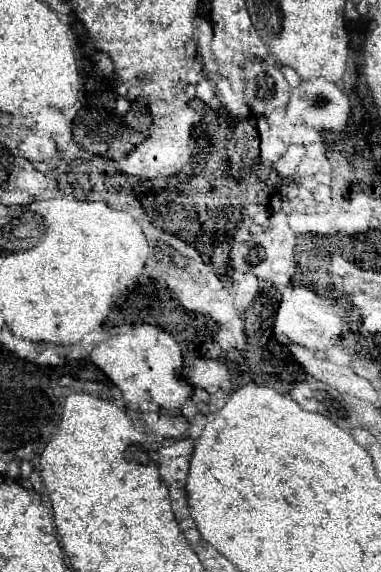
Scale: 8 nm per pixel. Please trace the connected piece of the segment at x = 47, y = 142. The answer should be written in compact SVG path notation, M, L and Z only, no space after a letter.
M30 133L24 137L24 141L18 145L18 155L28 161L46 161L54 157L54 141L50 135L44 133Z

